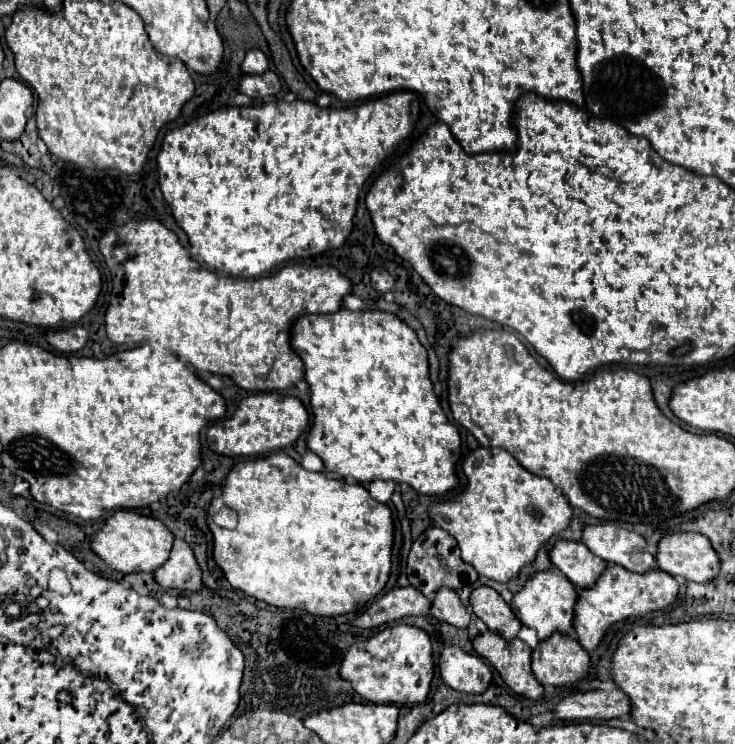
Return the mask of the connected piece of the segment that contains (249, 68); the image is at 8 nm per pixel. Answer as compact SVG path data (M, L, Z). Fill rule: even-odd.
M249 50L245 54L245 60L241 62L241 70L245 74L257 74L257 72L265 72L265 68L269 68L269 60L261 50Z

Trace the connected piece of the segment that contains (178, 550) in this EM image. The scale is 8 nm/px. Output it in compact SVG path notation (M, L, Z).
M175 540L167 562L161 564L161 568L153 572L153 578L163 588L199 590L201 588L201 568L189 544L185 544L183 540Z

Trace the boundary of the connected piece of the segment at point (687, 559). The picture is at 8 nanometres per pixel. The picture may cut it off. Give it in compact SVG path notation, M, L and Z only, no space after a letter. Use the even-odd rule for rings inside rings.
M673 532L657 542L657 566L693 582L709 582L719 572L719 556L709 538L697 532Z

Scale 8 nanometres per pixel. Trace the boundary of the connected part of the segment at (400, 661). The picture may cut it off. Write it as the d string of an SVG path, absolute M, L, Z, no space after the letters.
M399 624L355 642L347 648L339 674L349 680L357 694L375 704L419 704L427 698L433 680L433 648L429 634L421 628Z

